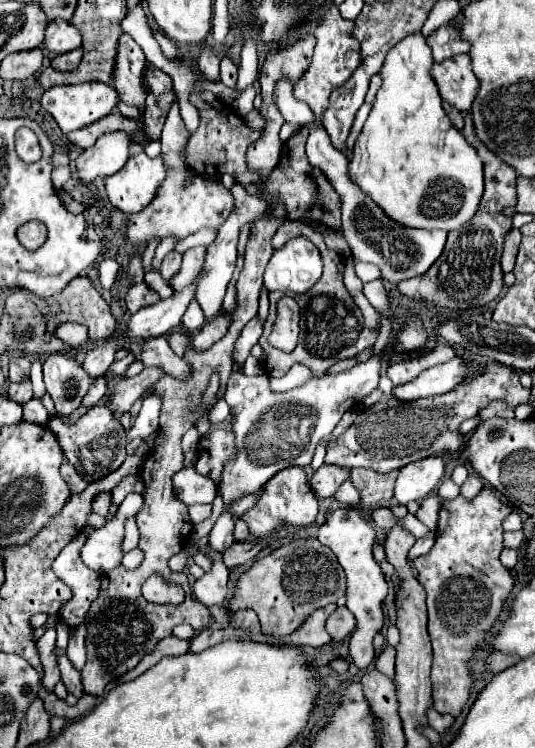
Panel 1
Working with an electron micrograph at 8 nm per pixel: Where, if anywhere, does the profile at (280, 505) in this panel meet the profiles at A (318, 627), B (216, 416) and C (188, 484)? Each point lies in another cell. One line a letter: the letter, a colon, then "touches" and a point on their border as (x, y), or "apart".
A: apart
B: apart
C: apart

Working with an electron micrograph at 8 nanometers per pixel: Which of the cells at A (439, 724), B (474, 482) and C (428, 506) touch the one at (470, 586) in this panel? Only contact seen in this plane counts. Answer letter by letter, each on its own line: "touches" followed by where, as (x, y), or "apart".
A: touches (442, 713)
B: touches (474, 497)
C: touches (438, 515)

